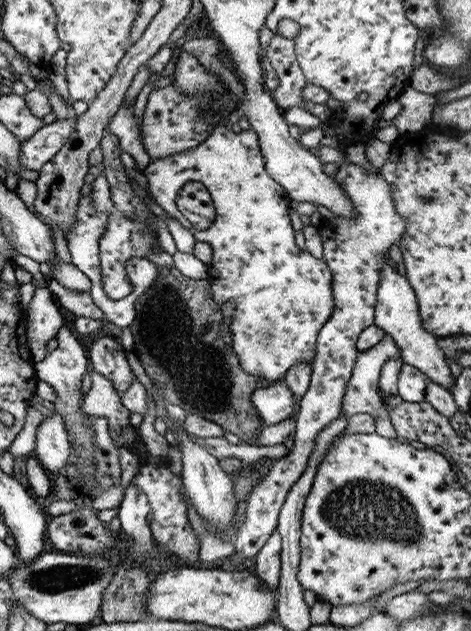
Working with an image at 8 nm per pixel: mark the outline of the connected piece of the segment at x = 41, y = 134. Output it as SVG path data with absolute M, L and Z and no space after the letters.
M76 116L56 120L49 125L43 125L29 139L19 145L19 161L23 167L38 171L51 161L59 149L65 144L67 136L75 126Z

